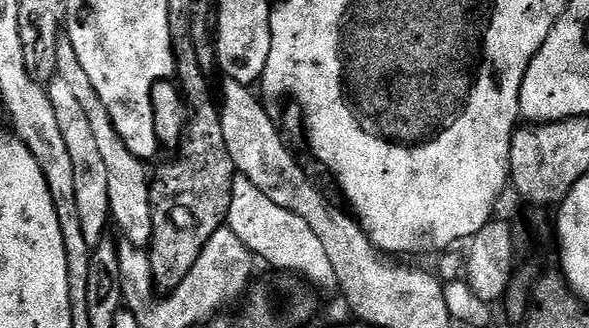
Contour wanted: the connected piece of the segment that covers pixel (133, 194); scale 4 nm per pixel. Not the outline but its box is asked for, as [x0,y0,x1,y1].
[57,38,153,249]

